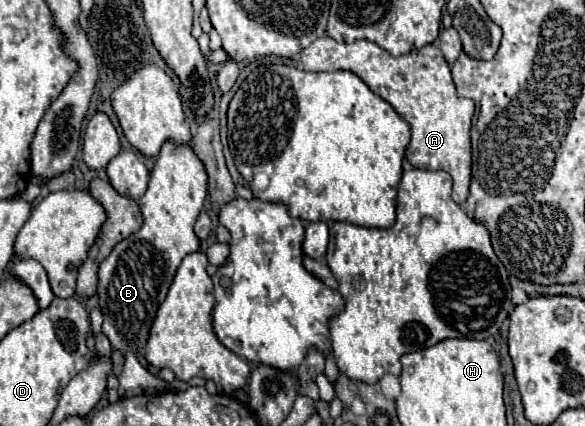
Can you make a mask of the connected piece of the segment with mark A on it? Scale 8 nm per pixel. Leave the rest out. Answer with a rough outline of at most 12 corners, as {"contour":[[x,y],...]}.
{"contour":[[321,36],[307,72],[349,70],[411,126],[405,152],[467,200],[475,104],[435,44],[395,58]]}

